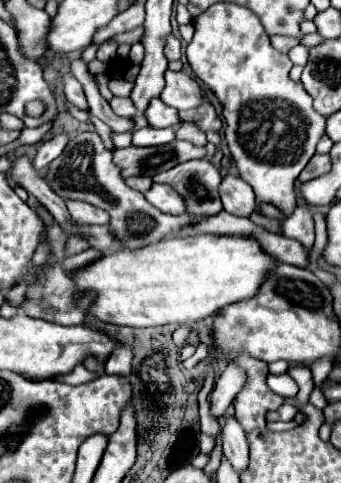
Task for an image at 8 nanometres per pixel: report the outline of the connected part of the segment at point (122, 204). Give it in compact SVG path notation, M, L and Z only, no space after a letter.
M81 132L75 138L71 138L63 154L49 164L45 180L53 188L53 192L57 192L63 200L83 200L109 212L113 234L119 238L119 242L125 244L125 248L131 248L131 250L143 248L151 242L159 242L167 234L177 232L189 226L193 220L201 218L201 216L189 216L189 214L171 216L153 208L141 192L125 184L121 170L113 164L113 154L103 146L97 132Z

